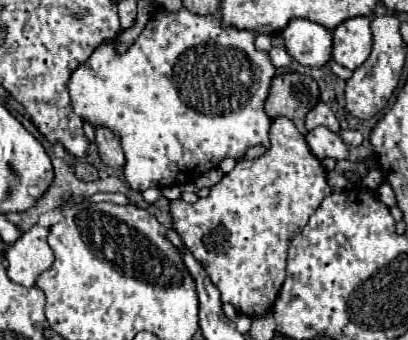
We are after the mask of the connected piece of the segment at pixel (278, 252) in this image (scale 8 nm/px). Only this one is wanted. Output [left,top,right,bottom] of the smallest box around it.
[170,118,332,318]

